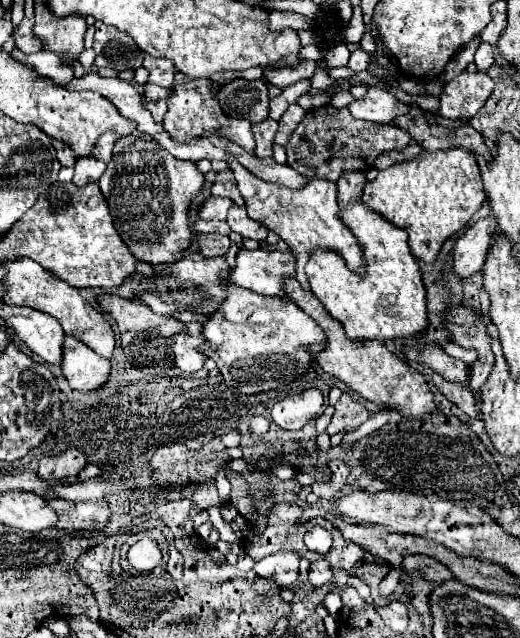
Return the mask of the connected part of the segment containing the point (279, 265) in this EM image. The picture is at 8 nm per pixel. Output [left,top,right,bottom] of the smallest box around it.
[226,249,296,297]

